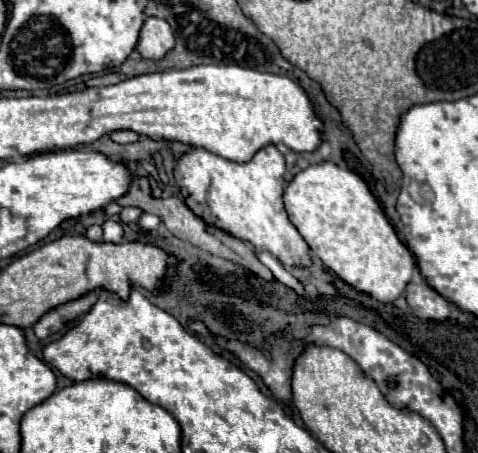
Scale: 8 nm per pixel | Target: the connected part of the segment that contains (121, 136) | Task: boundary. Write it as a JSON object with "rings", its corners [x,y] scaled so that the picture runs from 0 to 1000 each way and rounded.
{"rings":[[[249,285],[249,289],[232,294],[232,307],[241,316],[282,316],[282,311],[291,311],[291,298],[282,289],[270,289],[270,285]]]}

